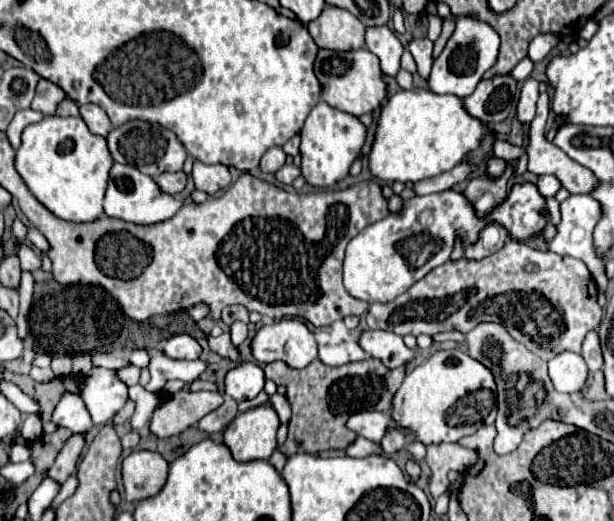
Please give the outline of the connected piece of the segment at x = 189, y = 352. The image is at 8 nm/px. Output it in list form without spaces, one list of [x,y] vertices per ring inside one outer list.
[[[175,335],[161,343],[161,351],[171,359],[191,361],[191,359],[199,359],[201,345],[191,335]]]

